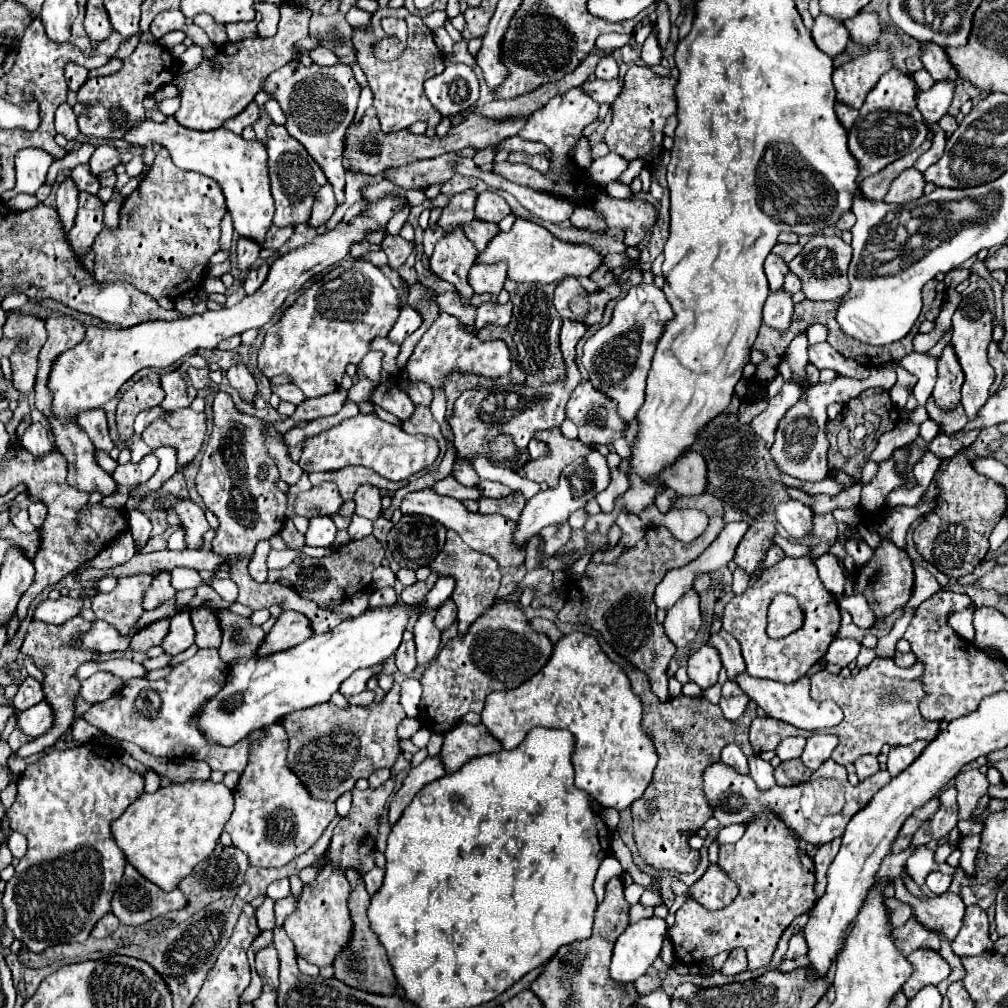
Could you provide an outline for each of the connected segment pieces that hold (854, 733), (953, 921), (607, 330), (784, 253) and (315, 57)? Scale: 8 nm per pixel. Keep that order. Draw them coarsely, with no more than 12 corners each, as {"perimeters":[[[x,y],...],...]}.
{"perimeters":[[[875,658],[857,676],[811,676],[811,698],[833,700],[837,764],[883,744],[933,740],[923,662]],[[899,875],[895,896],[915,906],[913,916],[953,940],[965,916],[965,902],[951,892],[919,900]],[[639,284],[583,346],[595,390],[631,422],[673,316]],[[775,244],[773,252],[785,262],[791,262],[799,244]],[[325,47],[309,51],[313,63],[333,66],[339,58]]]}

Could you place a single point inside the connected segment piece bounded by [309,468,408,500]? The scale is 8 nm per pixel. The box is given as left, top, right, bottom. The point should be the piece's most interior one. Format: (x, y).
(347, 480)

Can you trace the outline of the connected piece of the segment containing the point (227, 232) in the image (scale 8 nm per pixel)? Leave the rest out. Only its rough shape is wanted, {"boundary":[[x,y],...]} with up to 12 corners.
{"boundary":[[227,210],[221,220],[221,248],[229,248],[233,220]]}

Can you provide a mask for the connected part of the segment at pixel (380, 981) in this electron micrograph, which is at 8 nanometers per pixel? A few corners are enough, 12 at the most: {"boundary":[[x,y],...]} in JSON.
{"boundary":[[359,878],[349,908],[353,940],[335,960],[335,978],[393,994],[395,978],[367,918],[371,896]]}

